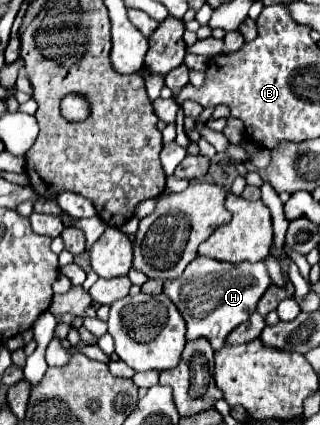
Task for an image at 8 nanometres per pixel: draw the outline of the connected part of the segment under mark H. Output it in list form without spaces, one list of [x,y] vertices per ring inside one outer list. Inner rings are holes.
[[[197,257],[183,271],[179,279],[171,279],[163,283],[163,293],[175,303],[179,313],[187,325],[187,341],[207,339],[215,351],[225,345],[227,335],[241,323],[249,319],[255,311],[257,301],[263,297],[267,287],[271,285],[271,277],[267,273],[265,263],[219,263],[215,259]]]

